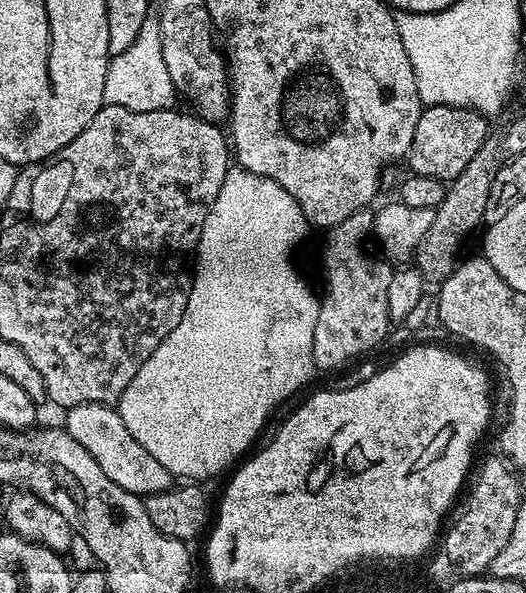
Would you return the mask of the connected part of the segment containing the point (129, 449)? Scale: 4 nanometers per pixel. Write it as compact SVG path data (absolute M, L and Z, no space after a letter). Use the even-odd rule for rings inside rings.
M100 403L76 405L65 416L66 432L76 438L76 442L80 442L80 446L84 446L84 450L88 450L92 458L96 458L96 462L100 462L100 470L104 470L104 474L108 474L108 478L112 478L116 486L124 486L124 490L128 490L133 496L143 498L175 487L174 475L164 470L164 466L160 466L160 462L156 462L156 458L152 458L152 454L148 454L148 450L144 450L144 446L140 446L140 442L136 442L132 434L128 434L124 418L120 418L113 407Z

